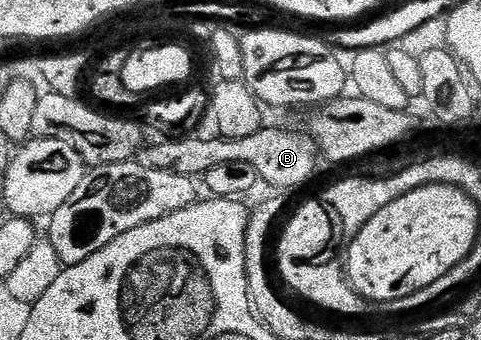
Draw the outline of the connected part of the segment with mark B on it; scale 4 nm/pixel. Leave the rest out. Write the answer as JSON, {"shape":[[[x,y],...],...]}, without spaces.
{"shape":[[[264,126],[259,132],[248,138],[213,138],[214,140],[209,140],[206,136],[198,136],[199,134],[190,134],[185,138],[166,138],[163,139],[164,142],[159,148],[151,150],[148,160],[156,168],[172,170],[176,174],[184,174],[195,178],[205,177],[206,172],[212,170],[212,166],[220,166],[220,162],[252,162],[256,166],[259,177],[265,183],[267,180],[272,187],[276,188],[274,190],[298,188],[301,184],[306,184],[313,178],[314,171],[318,168],[318,152],[320,156],[318,141],[305,131],[302,132],[285,132],[282,128]]]}

